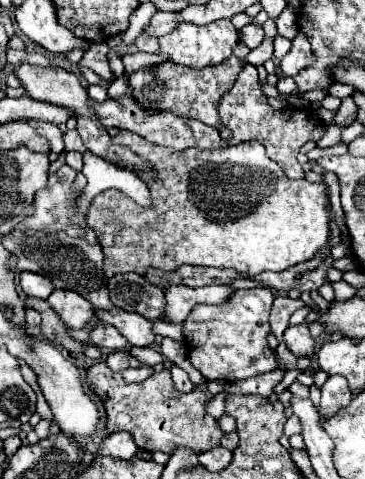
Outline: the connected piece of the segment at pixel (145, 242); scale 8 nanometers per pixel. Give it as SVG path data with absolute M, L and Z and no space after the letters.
M121 131L113 137L115 145L131 149L135 155L151 165L149 173L137 175L147 183L151 193L151 207L141 207L125 193L107 189L99 193L87 211L87 225L93 227L105 253L105 275L139 273L145 275L149 267L161 271L175 271L179 265L203 265L217 269L237 269L243 277L253 277L263 271L283 271L291 265L303 263L329 241L329 213L323 183L309 183L307 179L291 181L283 169L265 155L265 147L257 141L239 143L225 149L185 149L173 151L145 141L143 137Z

